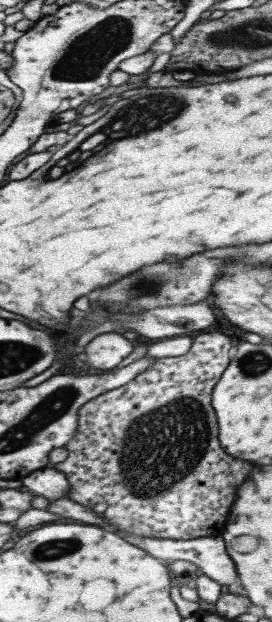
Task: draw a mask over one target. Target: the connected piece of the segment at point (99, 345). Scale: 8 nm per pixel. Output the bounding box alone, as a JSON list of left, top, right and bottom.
[85,333,133,370]

